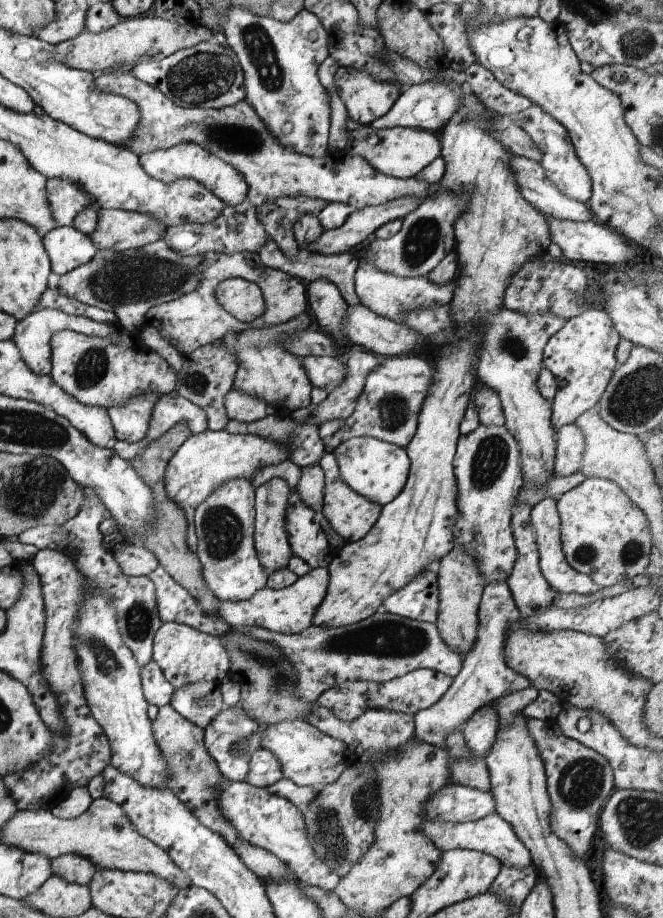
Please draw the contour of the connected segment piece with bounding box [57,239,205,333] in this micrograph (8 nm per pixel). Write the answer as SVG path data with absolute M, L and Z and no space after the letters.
M162 239L122 252L98 249L89 263L60 275L57 289L78 302L114 311L118 327L126 332L139 333L144 326L144 315L152 307L188 294L200 284L204 258L200 255L186 257L179 249L172 250Z

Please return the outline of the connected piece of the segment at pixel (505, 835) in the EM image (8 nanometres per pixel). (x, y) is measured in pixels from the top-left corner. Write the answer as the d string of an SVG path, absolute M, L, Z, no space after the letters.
M492 812L484 818L465 823L443 823L424 819L419 830L427 839L430 839L438 850L472 849L495 856L502 865L514 868L526 868L532 864L531 854L524 843L518 838L508 822L503 821L497 812Z

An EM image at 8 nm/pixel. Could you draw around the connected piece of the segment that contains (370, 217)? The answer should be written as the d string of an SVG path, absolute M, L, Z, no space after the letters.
M400 197L381 205L364 207L360 210L353 210L348 215L346 222L335 229L328 229L315 240L311 245L302 247L302 250L310 250L320 255L339 255L348 252L353 246L356 246L366 240L370 234L374 234L383 224L394 219L403 219L407 214L410 214L415 208L422 204L418 197Z

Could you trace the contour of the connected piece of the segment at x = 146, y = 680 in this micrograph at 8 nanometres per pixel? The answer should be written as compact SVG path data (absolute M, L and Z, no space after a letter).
M154 659L141 668L141 681L149 705L160 708L171 704L175 688L169 680L166 680L162 669Z

